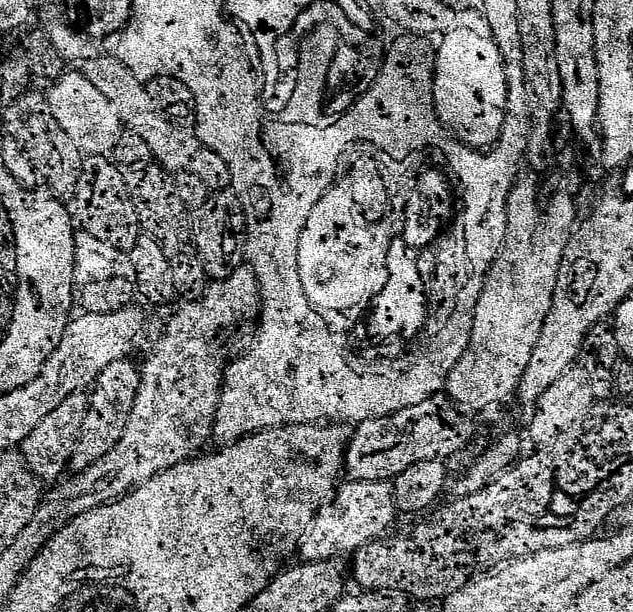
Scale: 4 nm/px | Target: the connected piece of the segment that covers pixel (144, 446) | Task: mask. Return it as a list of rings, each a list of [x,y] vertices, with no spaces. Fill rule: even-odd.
[[[243,264],[230,278],[214,281],[206,289],[204,298],[182,305],[182,310],[166,324],[165,335],[150,352],[145,366],[143,362],[140,367],[139,392],[135,396],[135,408],[131,408],[131,420],[127,420],[127,428],[123,431],[123,440],[119,440],[119,444],[115,444],[115,448],[111,448],[111,452],[107,452],[103,460],[95,460],[95,464],[91,464],[91,468],[87,468],[82,474],[73,474],[70,482],[62,481],[53,488],[58,490],[53,490],[50,494],[48,491],[42,497],[41,507],[31,520],[30,531],[45,530],[46,539],[54,538],[59,531],[67,528],[69,522],[83,516],[83,512],[91,512],[108,502],[122,498],[124,494],[142,486],[147,480],[159,476],[159,472],[180,462],[187,462],[206,449],[204,446],[213,438],[213,425],[220,404],[222,382],[225,381],[225,353],[229,350],[229,342],[225,338],[235,337],[240,326],[258,321],[259,311],[263,306],[262,294],[262,283],[257,281],[253,269]]]

